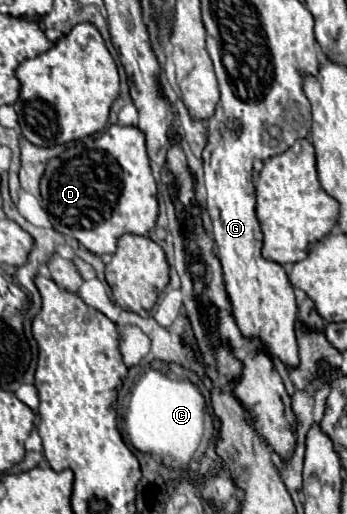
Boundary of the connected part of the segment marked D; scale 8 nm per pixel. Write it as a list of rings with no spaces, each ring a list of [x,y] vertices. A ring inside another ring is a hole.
[[[110,126],[100,136],[88,136],[76,142],[70,142],[66,150],[52,158],[46,166],[46,172],[40,182],[42,206],[48,212],[52,228],[64,236],[76,238],[92,254],[114,254],[116,242],[122,234],[148,234],[158,216],[158,188],[150,170],[150,160],[146,152],[144,136],[134,126]]]

